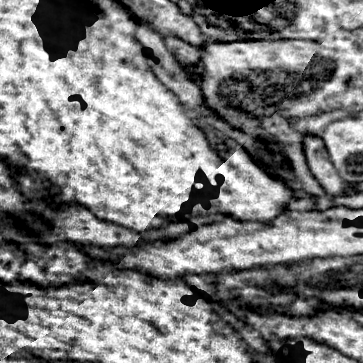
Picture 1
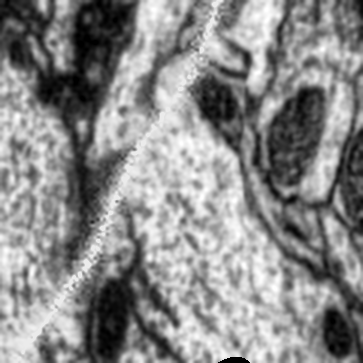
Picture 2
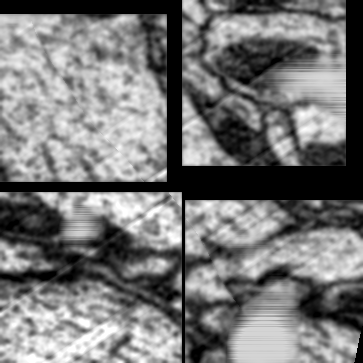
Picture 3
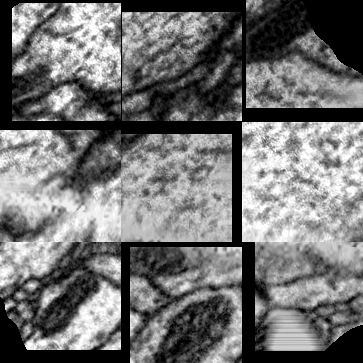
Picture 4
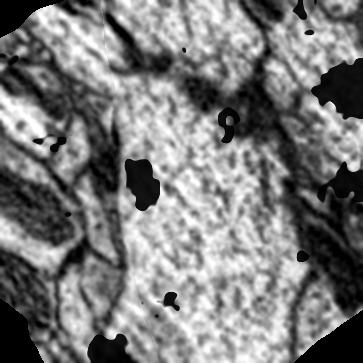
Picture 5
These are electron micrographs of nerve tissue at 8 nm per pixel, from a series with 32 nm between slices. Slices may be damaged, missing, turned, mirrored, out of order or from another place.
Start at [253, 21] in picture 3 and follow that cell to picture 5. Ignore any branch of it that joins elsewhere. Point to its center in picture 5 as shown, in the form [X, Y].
[17, 203]

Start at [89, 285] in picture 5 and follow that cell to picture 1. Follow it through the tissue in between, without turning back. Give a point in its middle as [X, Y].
[186, 55]

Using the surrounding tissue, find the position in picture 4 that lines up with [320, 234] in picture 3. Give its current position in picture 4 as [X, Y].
[62, 245]

